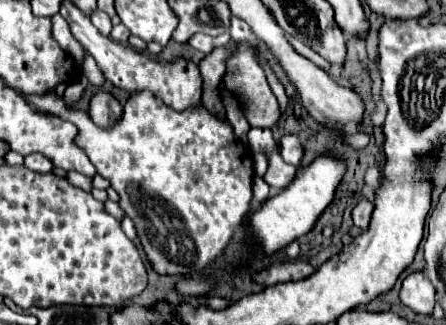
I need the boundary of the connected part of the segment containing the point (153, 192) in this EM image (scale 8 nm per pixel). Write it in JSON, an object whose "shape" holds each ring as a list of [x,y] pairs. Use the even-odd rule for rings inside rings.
{"shape":[[[55,89],[43,95],[21,93],[21,97],[25,97],[35,111],[55,115],[77,127],[75,143],[87,153],[97,173],[119,193],[119,205],[135,223],[145,257],[157,275],[199,275],[209,263],[223,255],[235,229],[249,213],[255,177],[253,151],[235,135],[227,119],[219,119],[203,105],[175,111],[151,91],[139,91],[125,101],[121,119],[113,127],[97,127],[87,111],[67,105]]]}

